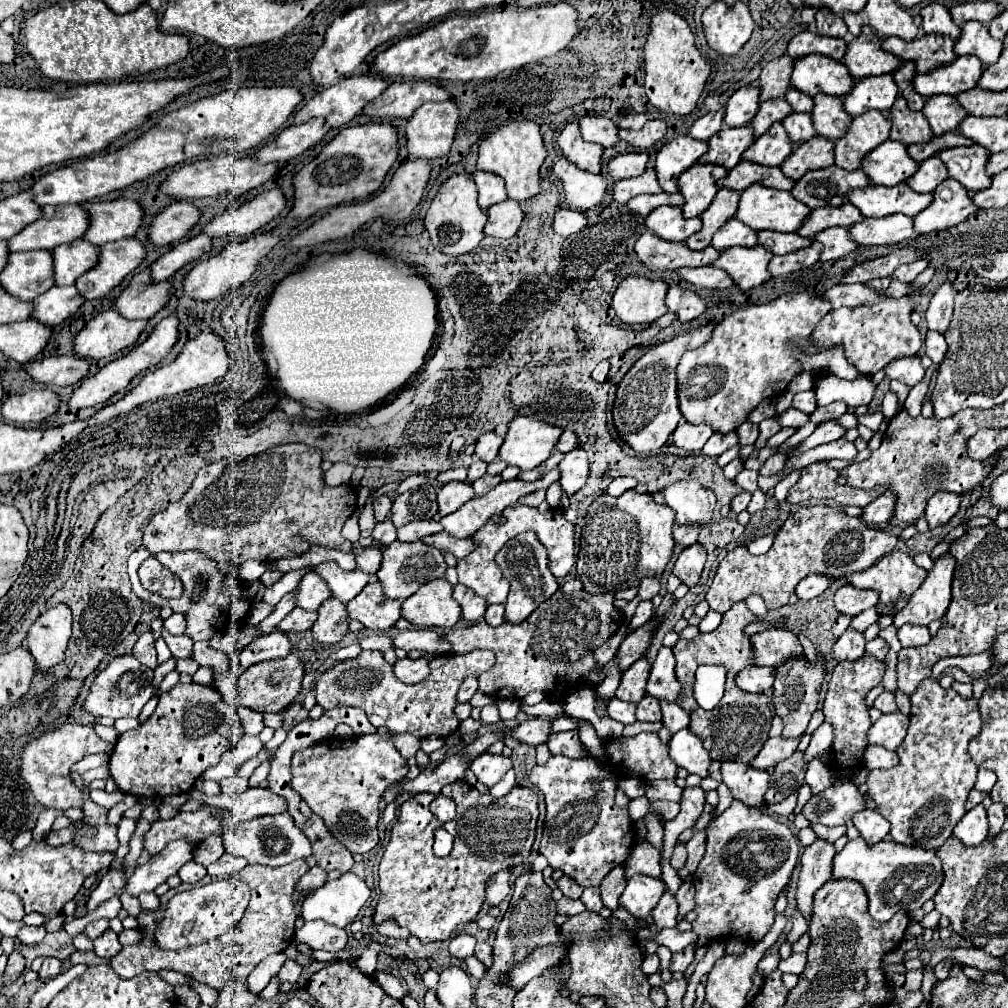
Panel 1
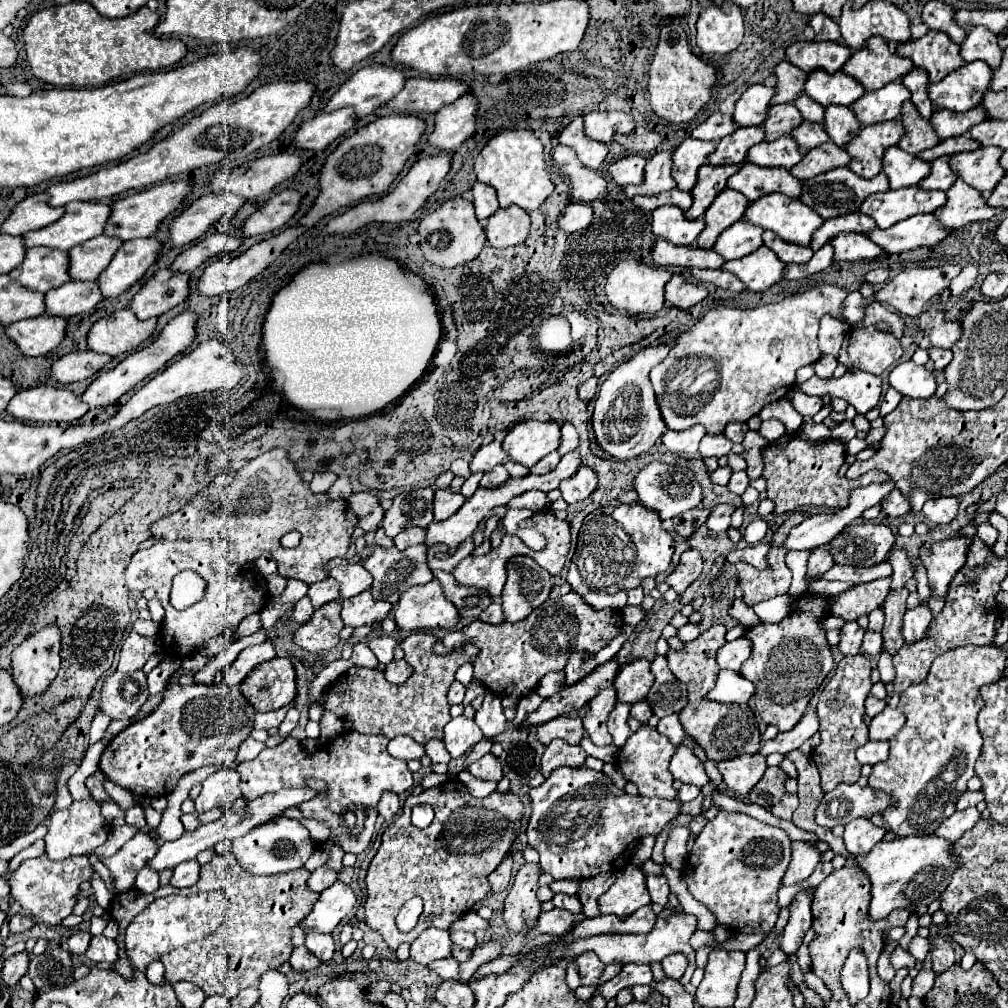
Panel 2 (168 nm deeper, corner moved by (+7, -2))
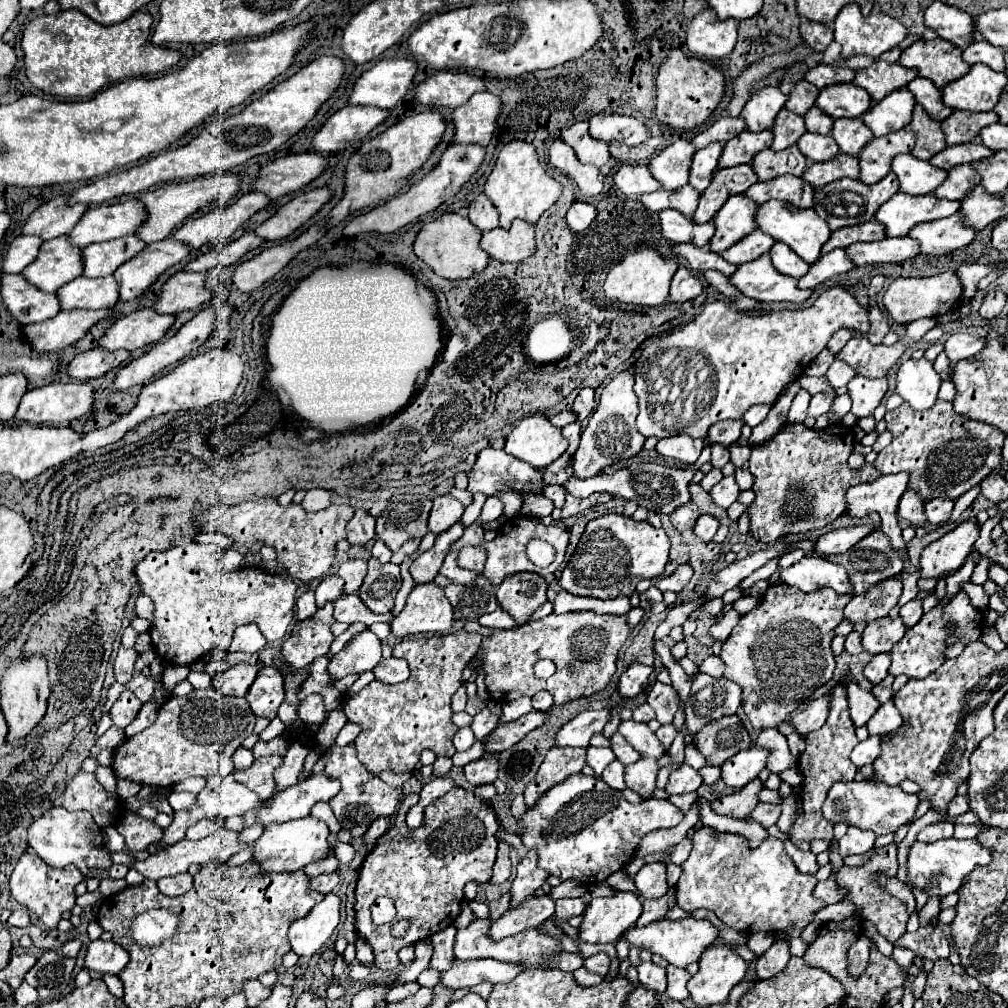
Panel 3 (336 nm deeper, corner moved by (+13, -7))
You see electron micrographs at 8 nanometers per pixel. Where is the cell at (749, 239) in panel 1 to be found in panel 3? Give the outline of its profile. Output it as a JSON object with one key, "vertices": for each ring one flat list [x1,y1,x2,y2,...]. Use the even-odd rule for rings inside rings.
{"vertices":[[756,229,754,233,750,233,750,237,744,237,738,245,732,245,730,249,726,249,726,251,722,253,722,257,724,257,728,263,742,265,742,263,754,261,756,257,768,253,774,243,776,243,774,237,770,237,768,233]]}

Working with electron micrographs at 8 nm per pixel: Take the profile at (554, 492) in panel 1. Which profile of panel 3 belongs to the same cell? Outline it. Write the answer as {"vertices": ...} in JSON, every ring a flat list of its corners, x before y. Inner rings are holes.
{"vertices":[[561,485,546,486,542,494,554,503,555,508,561,509,563,507,565,503,565,490]]}

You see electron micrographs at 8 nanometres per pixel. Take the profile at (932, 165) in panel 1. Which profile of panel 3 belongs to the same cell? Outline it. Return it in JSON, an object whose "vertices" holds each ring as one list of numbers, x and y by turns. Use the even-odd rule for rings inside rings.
{"vertices":[[958,165,958,169,950,169,948,179,934,191,934,195,950,201,962,201,978,183,980,175,972,165]]}

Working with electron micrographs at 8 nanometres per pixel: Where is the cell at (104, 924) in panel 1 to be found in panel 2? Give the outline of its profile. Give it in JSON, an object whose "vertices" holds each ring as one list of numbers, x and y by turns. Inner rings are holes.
{"vertices":[[76,930,70,938,68,938,68,948,72,954,84,954,88,944,90,944,90,932,88,930]]}

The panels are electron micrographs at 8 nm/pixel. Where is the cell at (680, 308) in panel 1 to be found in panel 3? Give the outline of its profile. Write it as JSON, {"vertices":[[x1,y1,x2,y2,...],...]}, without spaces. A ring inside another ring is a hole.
{"vertices":[[678,267,678,271,672,277,668,299,674,301,674,303,684,303,684,301,696,299,700,293,702,293,700,279,696,275,692,275,690,269]]}

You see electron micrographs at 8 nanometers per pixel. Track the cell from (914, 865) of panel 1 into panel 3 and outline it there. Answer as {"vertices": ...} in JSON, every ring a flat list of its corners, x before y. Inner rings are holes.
{"vertices":[[950,837,936,843,914,843,908,853,908,877,914,887,924,887,928,895,944,897,948,893,954,893,962,885,962,879,972,873,978,865,988,865,990,861,992,849,980,845,978,839,958,841]]}

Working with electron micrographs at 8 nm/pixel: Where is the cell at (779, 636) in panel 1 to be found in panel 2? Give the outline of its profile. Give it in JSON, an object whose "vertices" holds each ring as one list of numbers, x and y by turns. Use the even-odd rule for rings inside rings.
{"vertices":[[738,638,734,642,726,642,724,648,720,648,716,660,720,664,720,668,728,668,738,672,742,668,742,664,750,658,752,652,752,644,748,638]]}

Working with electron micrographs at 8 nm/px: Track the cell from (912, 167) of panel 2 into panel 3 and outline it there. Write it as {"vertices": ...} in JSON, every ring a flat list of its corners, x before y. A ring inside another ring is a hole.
{"vertices":[[912,155,894,157,892,171,900,179,900,191,908,195,928,195,948,177,946,171,932,167,928,161,920,161]]}

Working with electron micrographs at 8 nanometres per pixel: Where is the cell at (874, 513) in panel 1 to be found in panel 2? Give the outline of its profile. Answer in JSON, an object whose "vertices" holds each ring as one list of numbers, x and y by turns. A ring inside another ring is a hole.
{"vertices":[[896,488,880,502,880,506,882,506,884,514,890,516,890,518,894,518,894,516,904,516,904,514,908,514,908,510,910,510,908,500,906,500,906,498,900,494,900,490,896,490]]}

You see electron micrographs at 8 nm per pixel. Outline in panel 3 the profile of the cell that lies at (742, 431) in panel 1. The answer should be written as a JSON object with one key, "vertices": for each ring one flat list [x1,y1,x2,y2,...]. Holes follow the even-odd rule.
{"vertices":[[734,419,734,421,718,421,718,423,714,423,714,425,708,429,706,443,708,443,708,445,720,443,720,445,728,447,728,445,732,445,734,441,738,441,742,425,744,425,742,419]]}

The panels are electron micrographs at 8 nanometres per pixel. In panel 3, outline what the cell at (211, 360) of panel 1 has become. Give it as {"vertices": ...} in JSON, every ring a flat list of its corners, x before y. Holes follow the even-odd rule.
{"vertices":[[212,349,208,353,202,353,202,355,182,361,168,375,148,383,138,397,138,405,128,415,120,417,116,423,112,423,104,429,92,431,90,433,90,449,98,449,98,447,120,441,128,431,132,431,146,419,152,419,152,417,158,417,164,413,186,411,186,409,194,409,194,407,206,407,212,403,228,401,242,381,242,371,244,371,244,363,242,363,240,355,236,355,228,349]]}

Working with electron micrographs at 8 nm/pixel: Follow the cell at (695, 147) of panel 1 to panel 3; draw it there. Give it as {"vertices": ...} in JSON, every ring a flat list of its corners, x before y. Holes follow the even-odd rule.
{"vertices":[[710,143,708,147,696,151,690,171,690,185,694,185,698,193,704,193,704,189,710,185,712,175,718,169,718,159,722,155,722,149,724,149,722,143]]}

